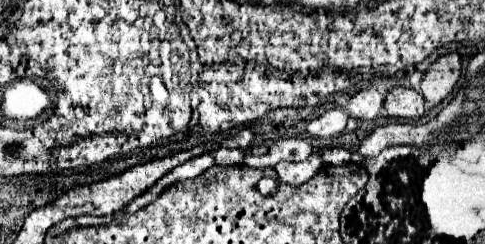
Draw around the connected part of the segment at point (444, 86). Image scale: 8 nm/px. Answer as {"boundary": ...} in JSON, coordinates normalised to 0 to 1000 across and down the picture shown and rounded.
{"boundary":[[[922,217],[905,234],[876,299],[868,332],[868,381],[880,422],[901,430],[938,357],[951,307],[951,234],[942,217]]]}

